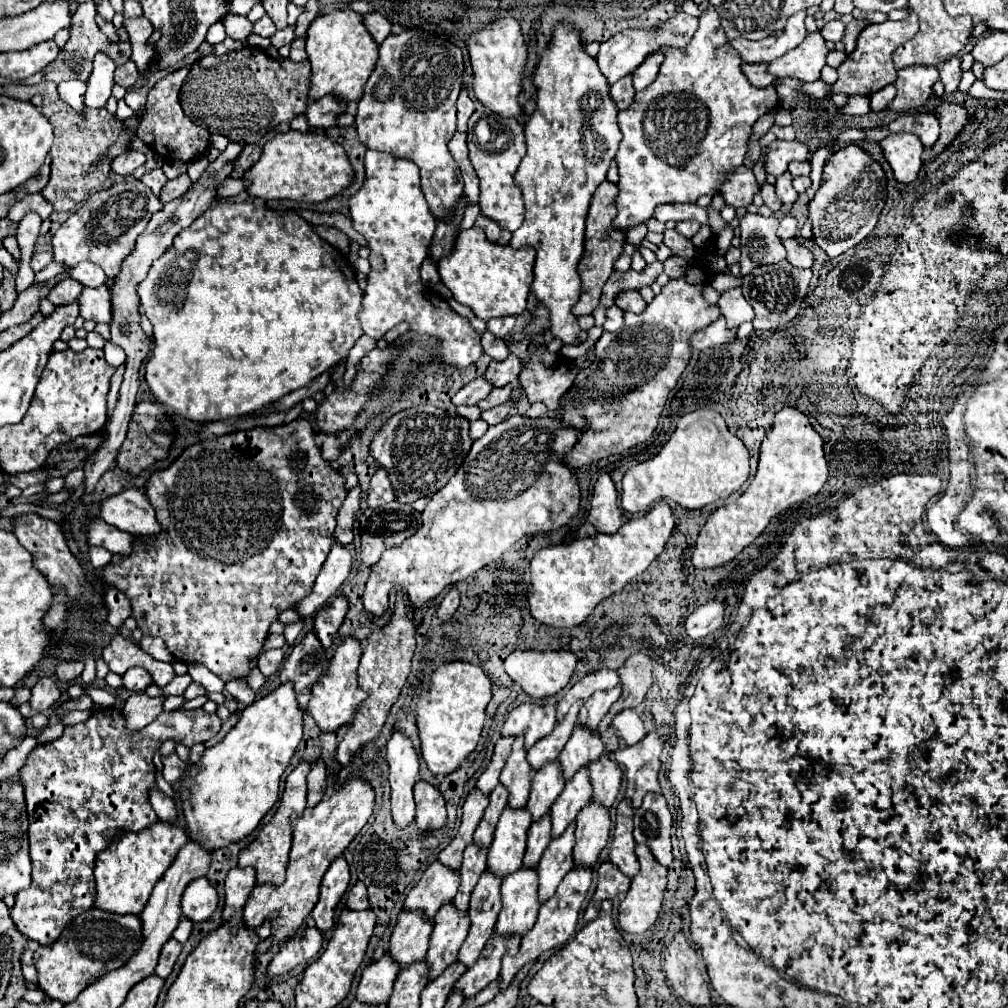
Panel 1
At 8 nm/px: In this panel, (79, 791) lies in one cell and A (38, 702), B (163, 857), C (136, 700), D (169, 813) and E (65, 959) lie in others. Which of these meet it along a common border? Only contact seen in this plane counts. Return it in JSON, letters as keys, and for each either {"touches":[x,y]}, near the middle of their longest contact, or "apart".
{"A":"apart","B":{"touches":[105,848]},"C":{"touches":[142,728]},"D":{"touches":[151,804]},"E":{"touches":[64,928]}}

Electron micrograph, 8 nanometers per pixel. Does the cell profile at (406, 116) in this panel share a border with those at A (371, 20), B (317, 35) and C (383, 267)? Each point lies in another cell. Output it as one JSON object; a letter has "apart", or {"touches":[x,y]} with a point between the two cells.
{"A":{"touches":[386,38]},"B":{"touches":[370,74]},"C":{"touches":[419,176]}}

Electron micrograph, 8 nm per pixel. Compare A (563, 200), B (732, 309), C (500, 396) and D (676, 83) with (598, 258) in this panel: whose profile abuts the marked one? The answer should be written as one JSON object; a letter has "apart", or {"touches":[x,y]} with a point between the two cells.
{"A":{"touches":[583,251]},"B":"apart","C":"apart","D":{"touches":[616,212]}}

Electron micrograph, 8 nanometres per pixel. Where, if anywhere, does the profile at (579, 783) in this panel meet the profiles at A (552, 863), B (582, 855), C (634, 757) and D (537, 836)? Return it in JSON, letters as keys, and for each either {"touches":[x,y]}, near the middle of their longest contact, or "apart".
{"A":{"touches":[564,830]},"B":{"touches":[581,808]},"C":"apart","D":{"touches":[551,824]}}

